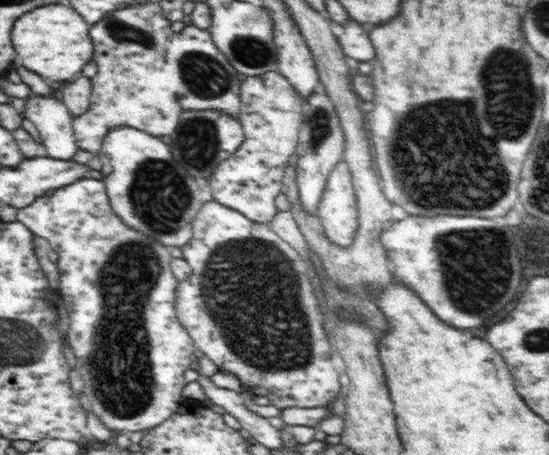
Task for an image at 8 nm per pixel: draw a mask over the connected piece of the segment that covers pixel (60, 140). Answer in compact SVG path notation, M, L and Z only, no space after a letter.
M29 96L25 106L25 118L39 131L45 156L57 160L69 160L80 148L74 135L73 116L61 98Z

